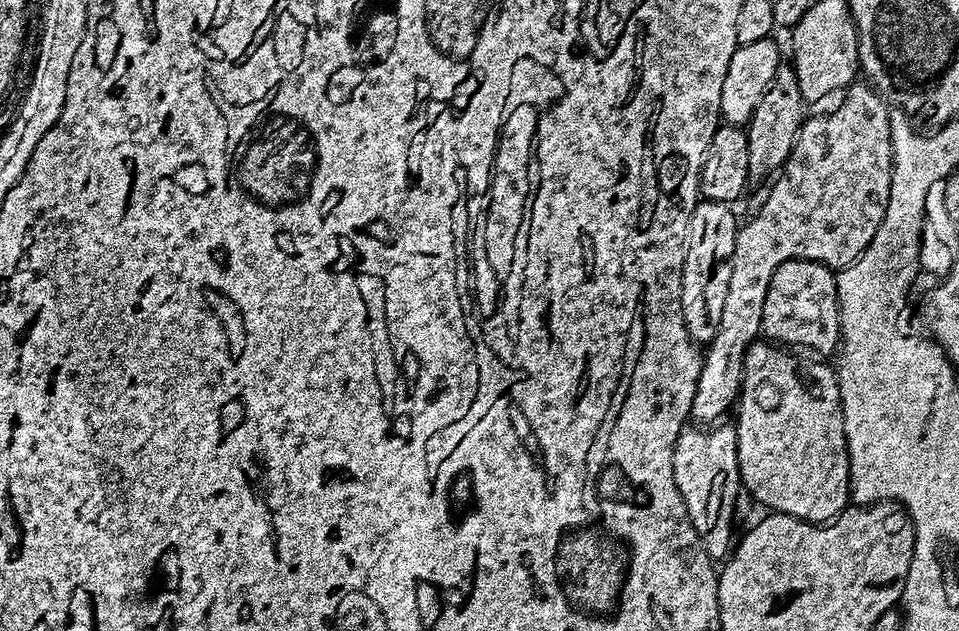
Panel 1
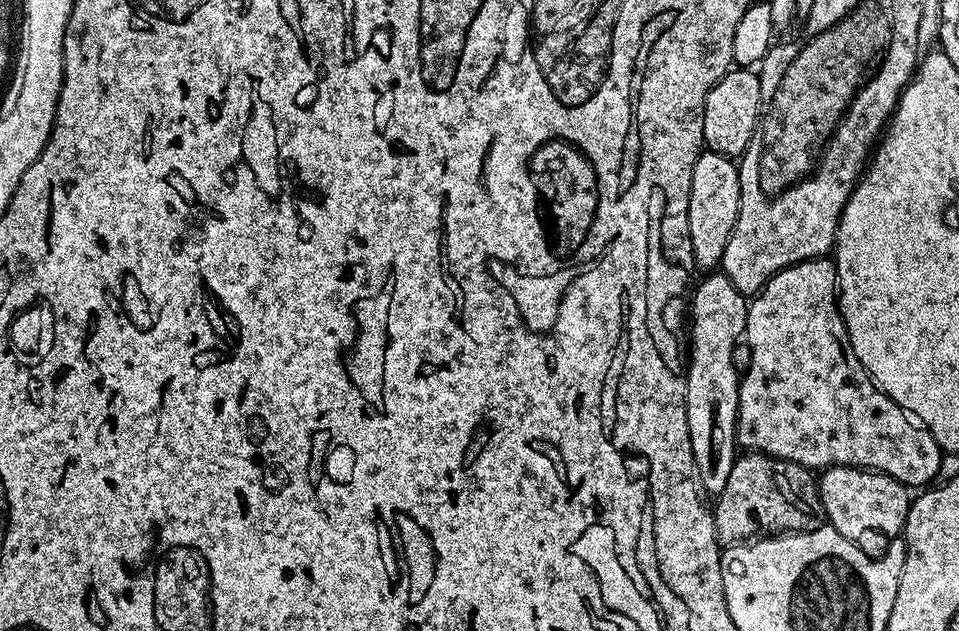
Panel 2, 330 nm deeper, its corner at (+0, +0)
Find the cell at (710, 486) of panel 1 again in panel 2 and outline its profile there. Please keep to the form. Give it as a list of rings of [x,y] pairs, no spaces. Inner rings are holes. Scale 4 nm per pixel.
[[[723,271],[705,276],[692,296],[692,361],[686,364],[688,393],[684,405],[701,489],[719,494],[738,455],[736,415],[741,377],[738,372],[736,376],[736,339],[741,339],[748,327],[749,301]]]

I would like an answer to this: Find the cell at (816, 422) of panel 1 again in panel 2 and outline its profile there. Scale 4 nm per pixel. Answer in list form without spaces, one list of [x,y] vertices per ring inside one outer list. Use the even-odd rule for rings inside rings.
[[[825,468],[819,473],[820,497],[827,523],[848,540],[859,541],[867,532],[881,532],[887,538],[903,533],[908,517],[910,492],[905,485],[885,472],[869,472],[867,468]]]

